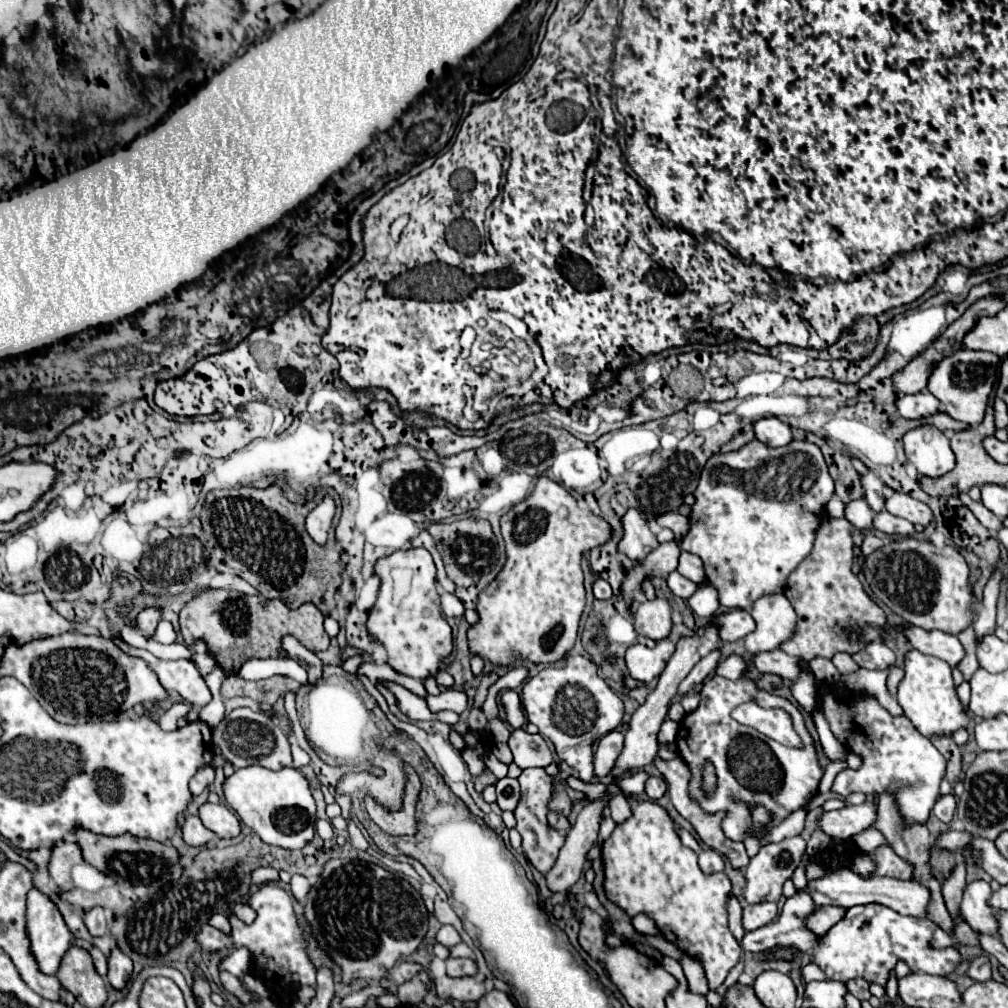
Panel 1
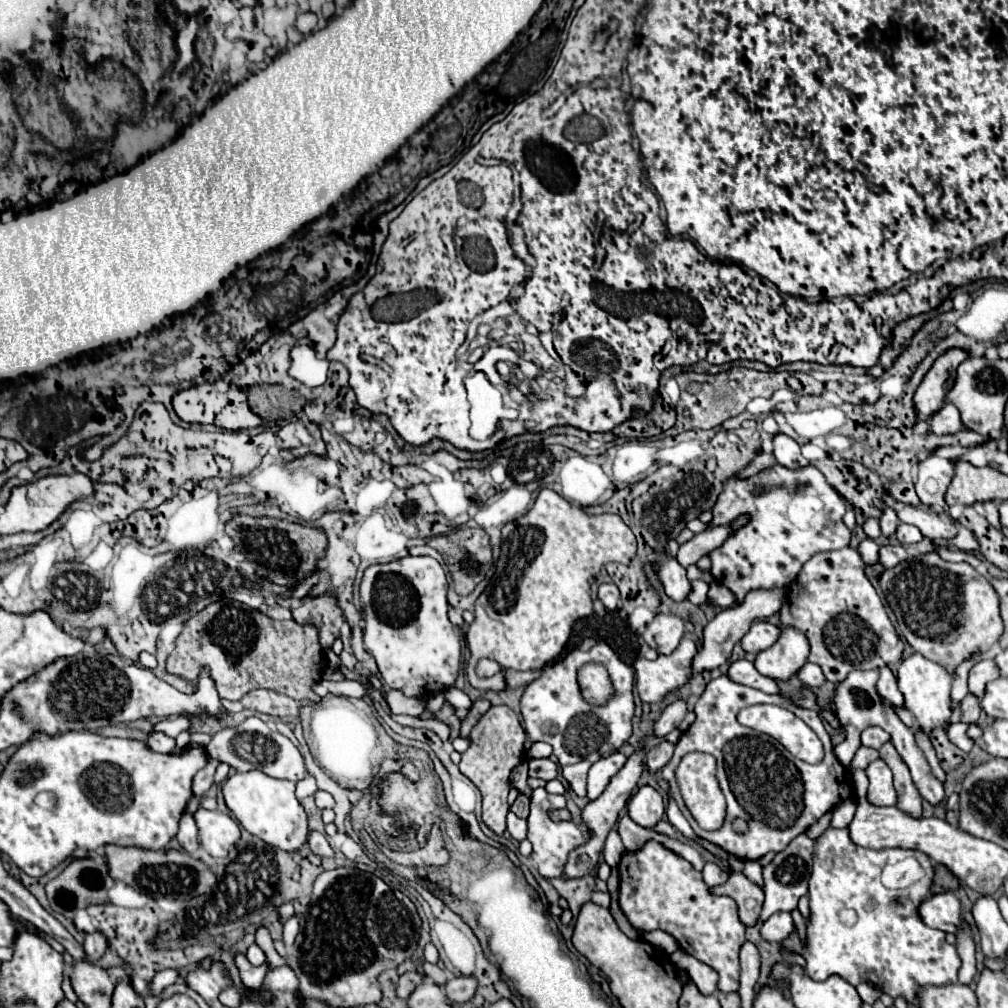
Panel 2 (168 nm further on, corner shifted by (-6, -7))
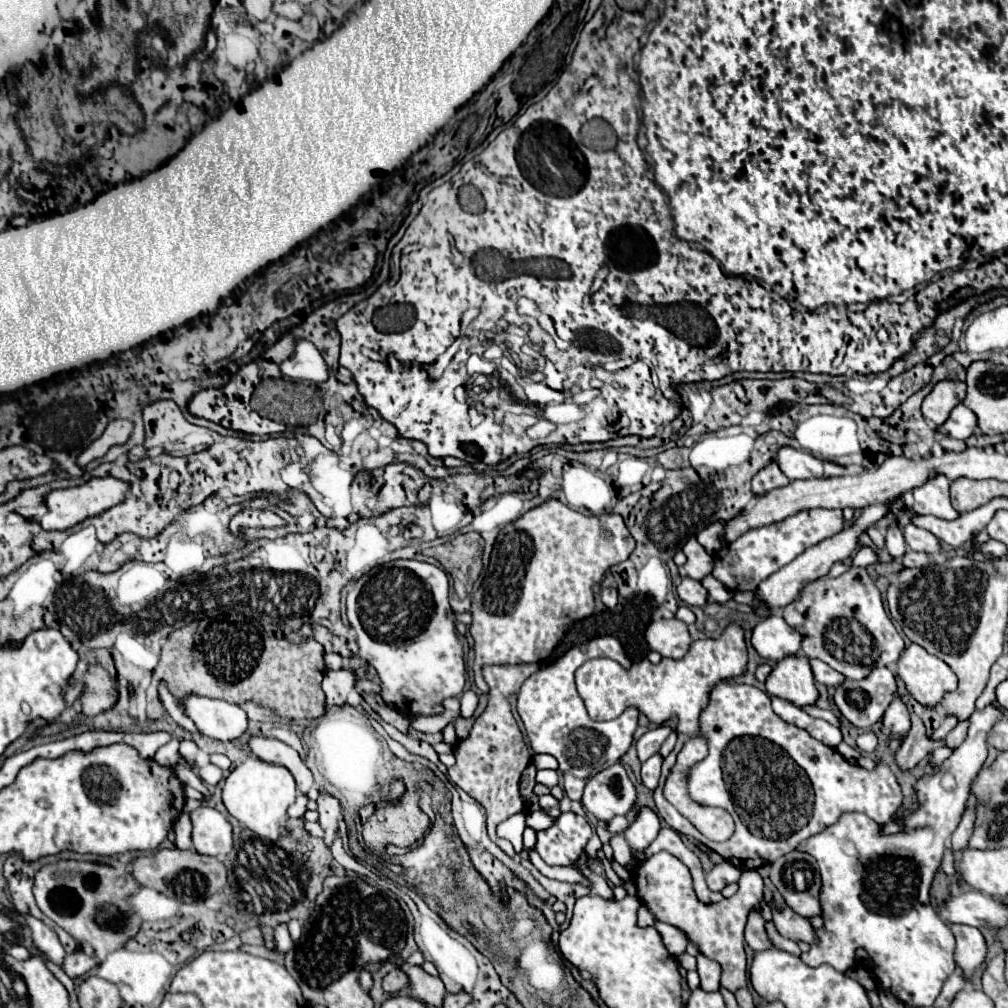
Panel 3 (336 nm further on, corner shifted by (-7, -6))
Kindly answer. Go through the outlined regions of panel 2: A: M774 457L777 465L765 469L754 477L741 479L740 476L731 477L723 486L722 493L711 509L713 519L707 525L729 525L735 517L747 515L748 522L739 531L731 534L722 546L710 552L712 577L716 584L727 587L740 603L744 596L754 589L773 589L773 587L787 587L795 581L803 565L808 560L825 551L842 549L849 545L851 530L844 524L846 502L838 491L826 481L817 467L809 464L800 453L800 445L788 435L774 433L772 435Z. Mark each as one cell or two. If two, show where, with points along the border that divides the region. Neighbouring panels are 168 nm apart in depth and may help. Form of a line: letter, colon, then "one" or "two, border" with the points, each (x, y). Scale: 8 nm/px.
A: two, border (808, 463), (806, 466), (794, 469), (777, 464)

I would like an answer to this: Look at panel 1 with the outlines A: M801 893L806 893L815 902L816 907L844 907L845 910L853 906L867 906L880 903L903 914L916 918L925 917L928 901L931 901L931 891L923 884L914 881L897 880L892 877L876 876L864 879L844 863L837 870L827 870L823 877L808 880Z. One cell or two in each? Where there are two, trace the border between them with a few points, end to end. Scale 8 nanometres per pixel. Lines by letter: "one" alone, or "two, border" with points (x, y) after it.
A: one

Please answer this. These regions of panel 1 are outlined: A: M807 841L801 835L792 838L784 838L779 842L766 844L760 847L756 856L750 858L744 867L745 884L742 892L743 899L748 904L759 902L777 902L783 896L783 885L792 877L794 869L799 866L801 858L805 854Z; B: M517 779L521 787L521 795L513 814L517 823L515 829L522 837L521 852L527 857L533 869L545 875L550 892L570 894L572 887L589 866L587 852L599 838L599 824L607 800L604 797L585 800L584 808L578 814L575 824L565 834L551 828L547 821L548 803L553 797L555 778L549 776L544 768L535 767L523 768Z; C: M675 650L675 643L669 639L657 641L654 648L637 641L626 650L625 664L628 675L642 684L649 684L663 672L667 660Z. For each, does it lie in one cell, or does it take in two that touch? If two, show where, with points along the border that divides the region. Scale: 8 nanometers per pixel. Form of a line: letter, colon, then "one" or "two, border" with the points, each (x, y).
A: one
B: two, border (566, 834), (564, 836), (564, 843), (559, 849), (553, 865), (544, 874)
C: one

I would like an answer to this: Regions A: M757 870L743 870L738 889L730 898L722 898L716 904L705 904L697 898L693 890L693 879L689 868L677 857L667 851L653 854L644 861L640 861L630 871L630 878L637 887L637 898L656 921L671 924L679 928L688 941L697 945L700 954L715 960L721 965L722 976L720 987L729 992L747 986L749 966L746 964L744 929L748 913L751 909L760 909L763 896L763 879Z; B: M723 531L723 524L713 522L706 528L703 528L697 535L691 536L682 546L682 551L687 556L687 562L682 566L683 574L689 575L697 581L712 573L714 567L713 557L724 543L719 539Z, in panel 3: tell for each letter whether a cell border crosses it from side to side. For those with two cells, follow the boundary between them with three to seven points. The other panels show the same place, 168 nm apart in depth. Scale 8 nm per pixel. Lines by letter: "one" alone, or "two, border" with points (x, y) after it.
A: one
B: two, border (696, 535), (696, 541), (712, 557)

